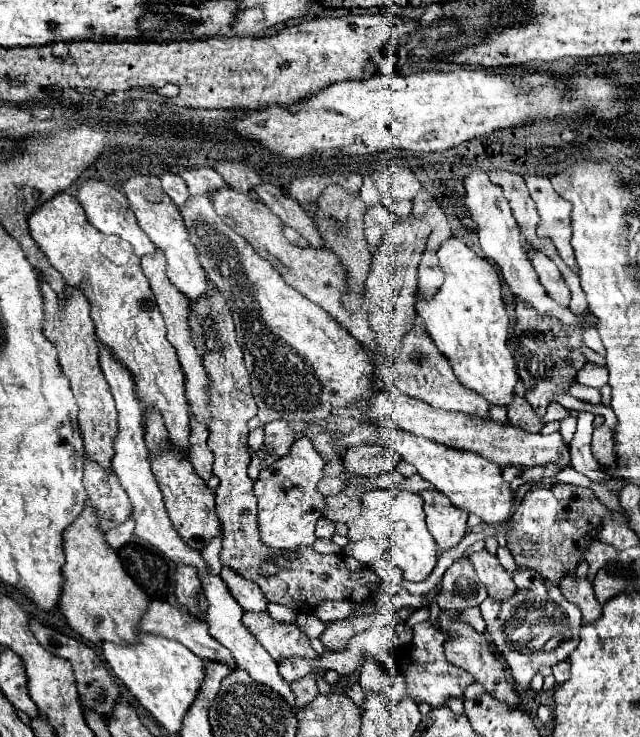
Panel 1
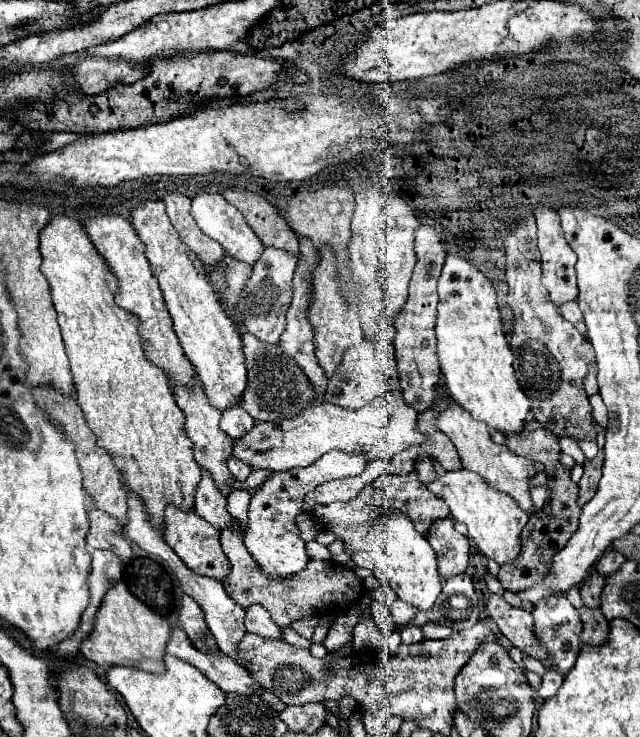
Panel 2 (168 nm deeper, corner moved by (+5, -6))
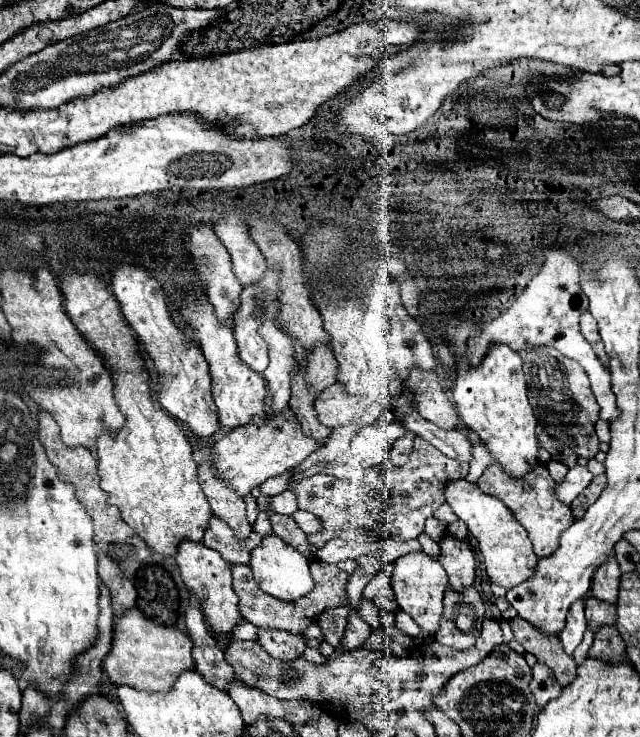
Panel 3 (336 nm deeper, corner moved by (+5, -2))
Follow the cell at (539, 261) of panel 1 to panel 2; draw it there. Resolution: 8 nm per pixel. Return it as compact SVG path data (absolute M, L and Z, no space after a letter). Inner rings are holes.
M566 303L566 307L562 307L560 313L562 313L562 317L564 317L566 321L570 321L570 323L582 333L582 337L588 341L588 335L586 335L586 323L584 323L584 317L582 317L582 311L580 311L578 303Z

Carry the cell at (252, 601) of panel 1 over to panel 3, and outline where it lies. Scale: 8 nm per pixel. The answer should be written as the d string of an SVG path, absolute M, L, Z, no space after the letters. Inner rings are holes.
M258 629L258 643L276 659L290 661L302 655L306 643L304 637L294 635L290 631L274 631L274 629Z

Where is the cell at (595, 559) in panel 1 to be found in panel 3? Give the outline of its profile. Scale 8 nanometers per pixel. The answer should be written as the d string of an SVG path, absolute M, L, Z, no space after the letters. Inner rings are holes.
M592 595L586 597L584 603L586 603L586 619L588 619L588 625L592 627L592 631L598 631L598 627L604 625L604 623L614 625L614 621L616 621L616 607L612 603L594 599Z

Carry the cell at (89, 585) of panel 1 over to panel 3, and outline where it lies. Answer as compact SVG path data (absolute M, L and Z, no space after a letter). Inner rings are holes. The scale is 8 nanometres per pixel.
M136 607L126 609L114 619L114 647L104 659L104 671L118 685L130 685L148 691L168 691L184 669L194 669L192 663L192 641L180 629L154 623L146 619Z

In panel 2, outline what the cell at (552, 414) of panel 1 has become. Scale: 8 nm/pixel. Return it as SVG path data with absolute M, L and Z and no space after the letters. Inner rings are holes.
M560 439L560 445L562 445L562 453L572 455L578 465L584 465L584 463L586 463L584 453L582 453L582 449L578 447L578 443L576 443L574 439Z

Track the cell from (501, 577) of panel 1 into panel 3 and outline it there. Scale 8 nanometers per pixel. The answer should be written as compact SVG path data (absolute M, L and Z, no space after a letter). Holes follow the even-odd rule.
M520 617L510 619L510 627L512 627L516 641L528 653L532 653L540 663L548 665L554 671L558 683L568 685L574 681L576 661L564 653L562 643L556 635L546 635L546 633L538 631L536 627L530 627L530 623L522 621Z

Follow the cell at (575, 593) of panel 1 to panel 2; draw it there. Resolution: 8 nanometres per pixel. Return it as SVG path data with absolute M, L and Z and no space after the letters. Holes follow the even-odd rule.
M582 607L580 617L582 617L582 623L584 623L584 629L582 629L582 635L580 635L584 645L602 645L602 643L608 641L610 623L602 615L600 609L594 611L590 607Z

